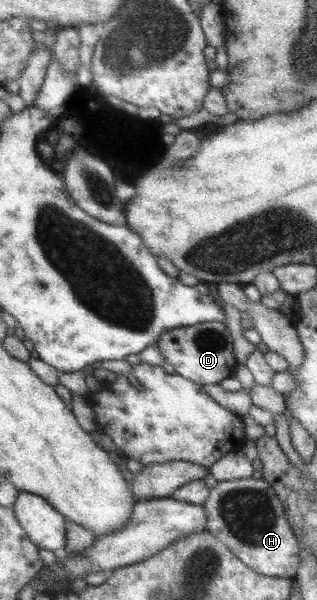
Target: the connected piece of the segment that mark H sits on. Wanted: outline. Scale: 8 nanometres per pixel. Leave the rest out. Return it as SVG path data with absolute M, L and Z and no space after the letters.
M243 478L218 481L202 503L207 522L205 531L216 537L249 569L262 576L293 578L299 564L299 546L284 515L284 507L275 491L263 479Z

